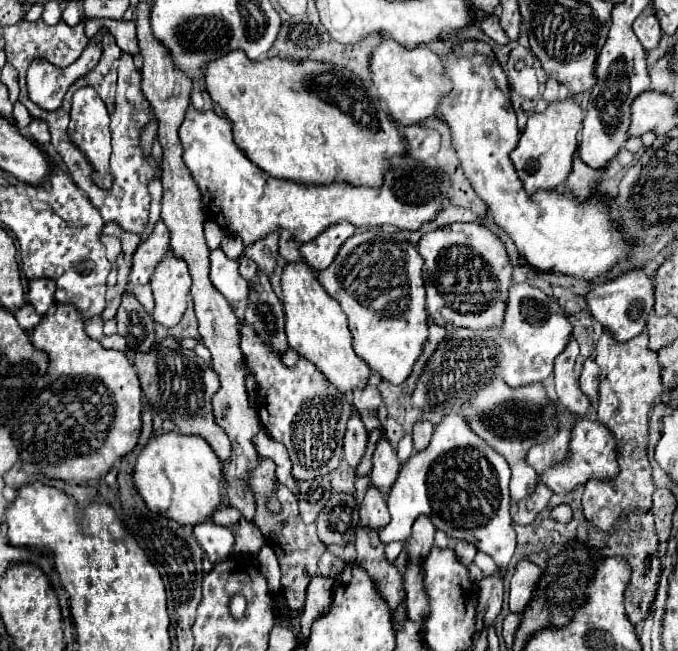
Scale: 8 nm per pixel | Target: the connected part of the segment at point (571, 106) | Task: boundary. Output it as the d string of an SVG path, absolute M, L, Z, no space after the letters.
M568 96L560 102L550 102L544 112L536 112L528 118L520 144L510 154L526 192L534 194L536 190L554 190L556 186L566 182L568 174L572 172L572 156L578 148L578 132L582 130L582 118L584 112L574 100L574 96Z

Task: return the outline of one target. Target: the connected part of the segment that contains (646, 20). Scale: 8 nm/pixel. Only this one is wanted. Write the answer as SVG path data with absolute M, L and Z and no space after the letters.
M648 4L642 10L642 14L634 20L634 34L638 36L638 40L642 42L642 46L646 50L652 50L660 42L662 28L660 28L660 20L656 18L652 4Z

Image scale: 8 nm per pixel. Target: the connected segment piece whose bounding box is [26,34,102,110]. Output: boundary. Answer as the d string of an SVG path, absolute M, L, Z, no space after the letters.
M96 34L82 56L66 68L52 66L50 62L32 62L28 70L28 96L34 104L38 104L44 110L56 110L62 104L64 94L68 88L84 76L92 66L100 60L102 48L100 48L100 34Z

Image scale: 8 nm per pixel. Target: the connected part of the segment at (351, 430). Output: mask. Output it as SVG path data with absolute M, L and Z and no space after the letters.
M354 412L348 420L348 428L344 436L344 458L352 468L360 464L366 450L366 442L368 442L368 432L360 420L360 414Z

